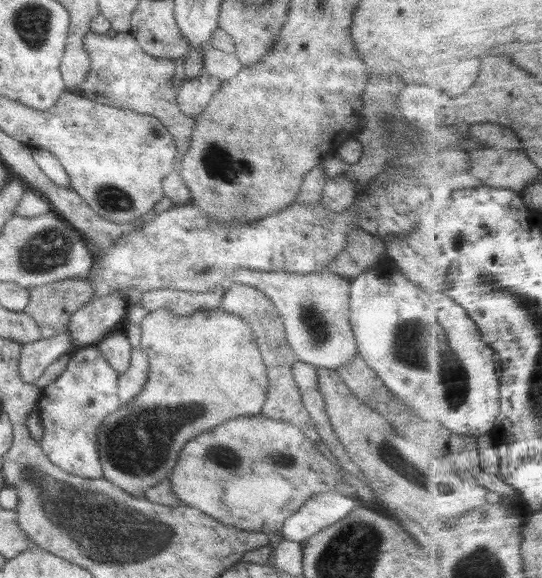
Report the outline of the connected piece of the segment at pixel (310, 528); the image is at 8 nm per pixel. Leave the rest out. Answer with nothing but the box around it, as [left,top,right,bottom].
[281,492,360,543]

